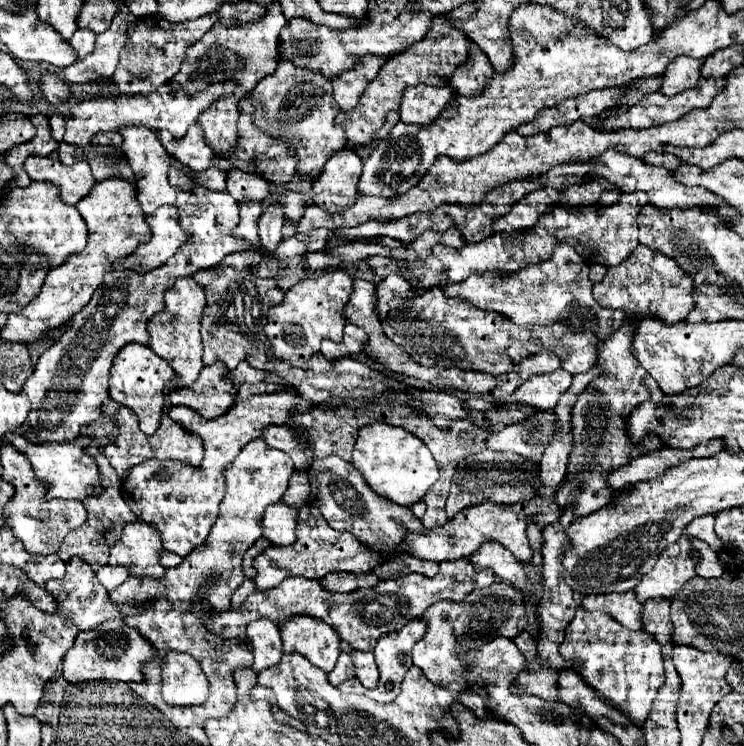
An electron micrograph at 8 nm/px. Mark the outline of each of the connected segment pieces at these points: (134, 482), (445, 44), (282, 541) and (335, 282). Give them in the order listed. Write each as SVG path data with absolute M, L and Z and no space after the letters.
M288 392L262 394L246 402L236 402L234 406L230 406L230 412L226 412L226 416L218 416L214 420L206 420L196 412L190 412L190 408L172 406L168 410L168 416L172 420L178 420L190 434L202 438L202 464L190 466L178 460L146 460L134 466L130 472L126 472L126 480L122 482L122 496L126 504L134 508L134 514L138 514L138 518L152 522L158 528L164 548L184 558L192 552L192 548L200 546L206 540L218 516L218 504L222 502L222 496L226 492L226 464L230 464L230 460L238 456L244 444L248 444L254 438L260 438L262 428L270 424L280 426L288 420L288 412L298 412L312 406L314 402L292 396Z
M432 24L428 34L418 44L412 44L406 52L394 54L390 60L386 60L378 76L366 86L366 92L360 96L356 108L352 108L350 112L340 110L334 120L338 126L344 128L348 142L360 146L372 146L374 132L378 132L384 126L386 114L400 106L400 94L406 86L448 84L456 66L466 60L466 44L468 44L468 36L462 30L456 30L450 24Z
M282 500L278 504L270 504L262 520L264 538L268 538L272 544L278 544L278 546L294 544L296 518L298 518L298 508L288 506Z
M334 268L326 270L318 278L304 278L286 290L284 300L268 310L268 324L264 326L266 338L270 342L270 358L288 360L294 366L304 366L304 362L320 352L320 342L330 338L334 342L342 340L342 328L346 324L342 308L352 294L352 278L346 270Z

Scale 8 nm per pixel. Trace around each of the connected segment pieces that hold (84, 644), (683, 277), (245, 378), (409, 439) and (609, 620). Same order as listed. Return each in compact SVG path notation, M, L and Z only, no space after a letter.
M124 618L106 620L98 628L90 632L80 632L72 644L72 648L64 656L62 676L68 682L78 680L120 680L120 682L144 682L142 668L158 658L158 650L150 644L150 640L142 638L136 628L124 624Z
M638 244L622 264L608 268L604 280L594 284L594 300L602 308L622 310L626 318L640 320L654 316L672 326L676 322L682 322L694 308L694 280L690 280L690 276L682 268L678 268L674 260L662 256L662 252Z
M244 360L242 364L238 364L238 368L226 370L226 376L232 378L236 386L240 386L240 384L244 384L244 382L262 382L262 380L268 376L268 372L250 368L250 366L246 364L246 360Z
M384 422L368 424L358 432L352 464L362 472L376 494L386 496L400 506L412 506L422 500L428 488L438 480L438 464L426 444L422 444L418 436L406 432L404 428Z
M578 608L574 620L566 628L566 638L560 644L560 654L566 664L578 660L582 664L582 680L594 688L602 700L614 704L632 724L644 730L646 716L664 676L664 660L660 644L648 632L632 632L622 628L612 616L602 612L584 612Z

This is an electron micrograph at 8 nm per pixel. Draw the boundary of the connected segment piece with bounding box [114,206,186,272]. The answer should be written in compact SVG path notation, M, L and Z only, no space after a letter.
M166 206L158 210L152 216L146 216L146 222L150 226L150 238L146 244L138 244L138 248L118 260L114 266L118 268L130 268L136 272L148 272L158 266L162 266L186 240L186 234L178 226L178 212L172 206Z

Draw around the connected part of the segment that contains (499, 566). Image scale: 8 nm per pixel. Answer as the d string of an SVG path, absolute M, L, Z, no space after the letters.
M484 544L478 552L470 556L470 562L474 562L476 568L492 568L496 576L502 576L518 590L522 590L524 600L532 598L532 590L526 584L526 572L522 564L516 562L514 556L506 548L502 548L502 544Z

